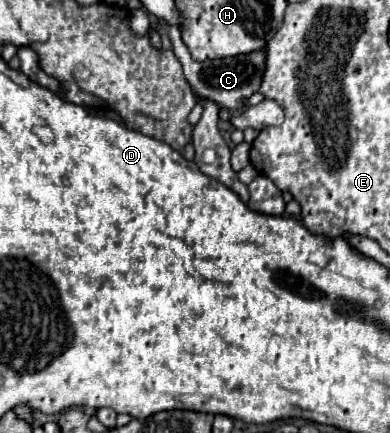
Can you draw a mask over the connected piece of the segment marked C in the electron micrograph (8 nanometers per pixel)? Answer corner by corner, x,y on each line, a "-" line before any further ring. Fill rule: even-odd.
158,20
158,26
168,34
174,54
180,60
180,64
184,66
184,76
188,80
188,84
194,88
196,96
202,100
212,100
218,106
236,110
242,108
248,100
248,96
252,96
254,92
258,92
260,88
260,80
262,80
262,72
264,72
264,50
260,52
252,52
252,54
242,54
242,56
234,56
234,58
222,58
222,60
208,60
208,62
196,62
186,44
180,38
180,30
174,24
168,24
164,20

